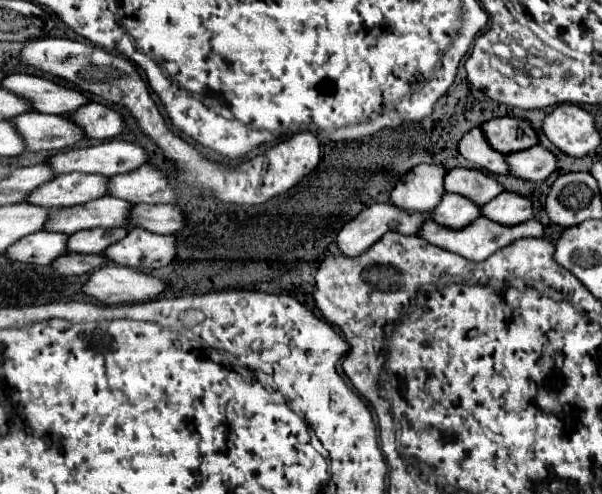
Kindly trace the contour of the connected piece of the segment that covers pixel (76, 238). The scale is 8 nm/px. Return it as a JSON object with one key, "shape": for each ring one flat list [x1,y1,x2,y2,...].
{"shape":[[90,228,90,230,80,230,74,232,68,238,68,252,78,252,78,254,100,254,108,244,114,244,116,240,124,238,126,228]]}

